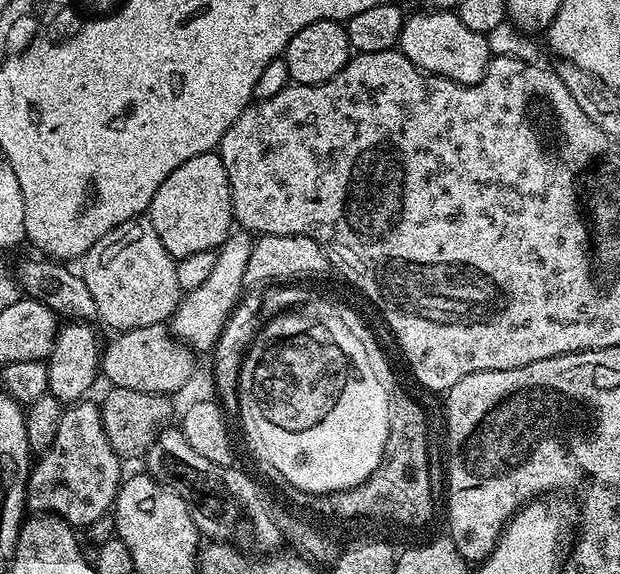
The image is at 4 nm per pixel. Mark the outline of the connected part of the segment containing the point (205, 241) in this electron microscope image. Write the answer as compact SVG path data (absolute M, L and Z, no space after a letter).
M218 151L197 154L197 158L181 162L181 166L157 186L149 215L165 250L176 258L201 254L201 250L214 252L224 244L233 231L233 217L229 174L225 174L225 162L221 162Z

